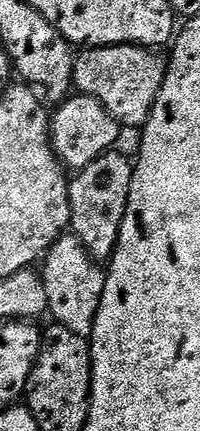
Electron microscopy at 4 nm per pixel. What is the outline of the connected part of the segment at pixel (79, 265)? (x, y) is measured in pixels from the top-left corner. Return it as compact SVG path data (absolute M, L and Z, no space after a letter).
M72 233L63 234L43 258L40 276L45 287L49 316L76 335L89 338L95 323L96 311L103 298L105 270L91 257Z

